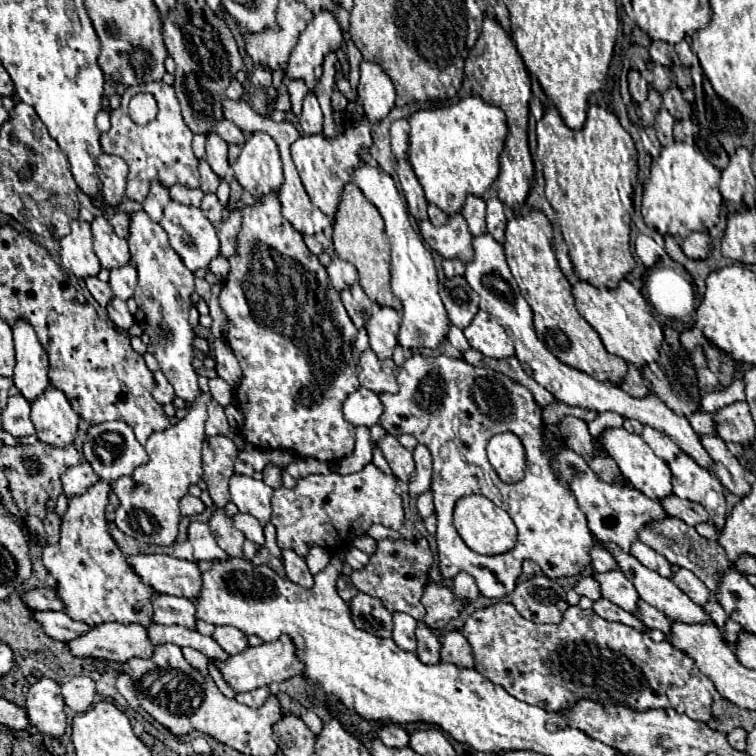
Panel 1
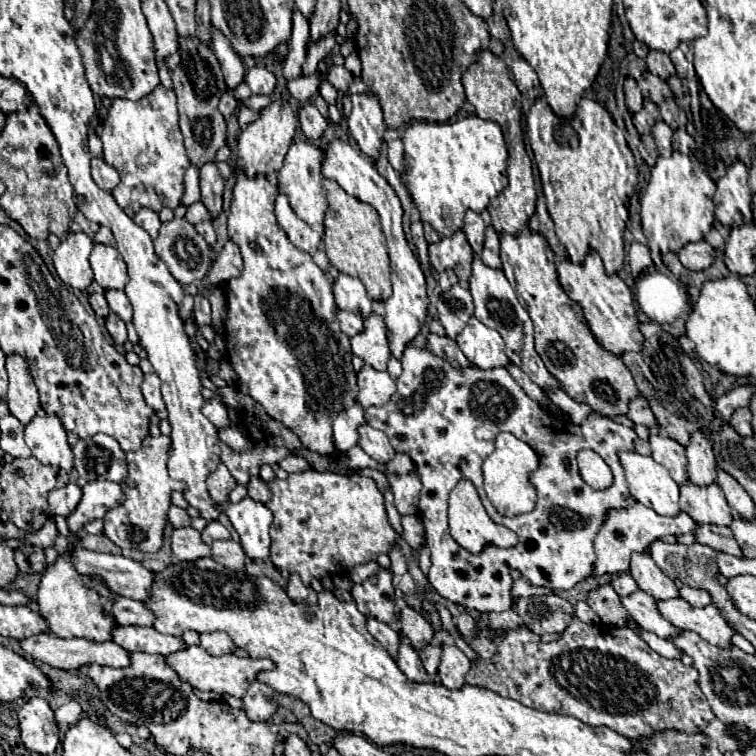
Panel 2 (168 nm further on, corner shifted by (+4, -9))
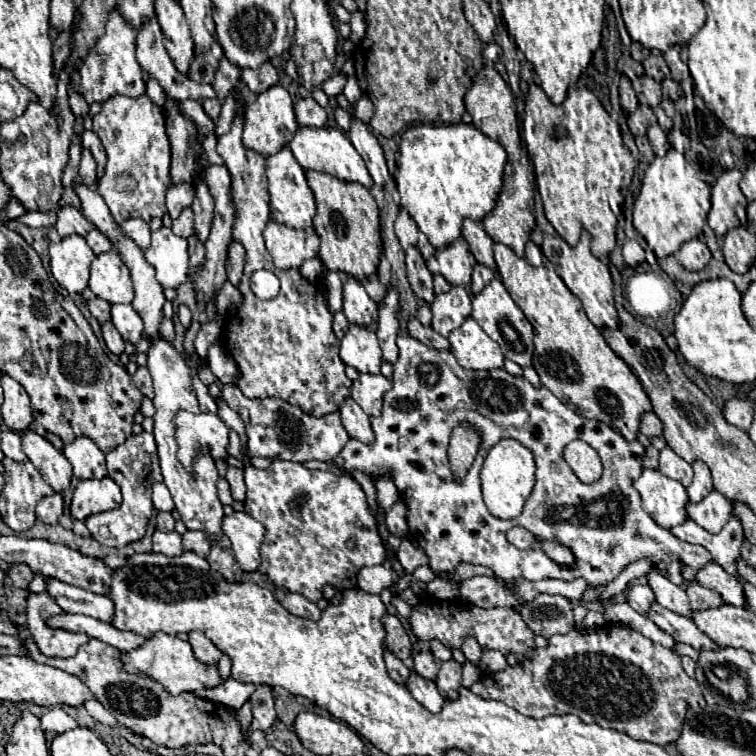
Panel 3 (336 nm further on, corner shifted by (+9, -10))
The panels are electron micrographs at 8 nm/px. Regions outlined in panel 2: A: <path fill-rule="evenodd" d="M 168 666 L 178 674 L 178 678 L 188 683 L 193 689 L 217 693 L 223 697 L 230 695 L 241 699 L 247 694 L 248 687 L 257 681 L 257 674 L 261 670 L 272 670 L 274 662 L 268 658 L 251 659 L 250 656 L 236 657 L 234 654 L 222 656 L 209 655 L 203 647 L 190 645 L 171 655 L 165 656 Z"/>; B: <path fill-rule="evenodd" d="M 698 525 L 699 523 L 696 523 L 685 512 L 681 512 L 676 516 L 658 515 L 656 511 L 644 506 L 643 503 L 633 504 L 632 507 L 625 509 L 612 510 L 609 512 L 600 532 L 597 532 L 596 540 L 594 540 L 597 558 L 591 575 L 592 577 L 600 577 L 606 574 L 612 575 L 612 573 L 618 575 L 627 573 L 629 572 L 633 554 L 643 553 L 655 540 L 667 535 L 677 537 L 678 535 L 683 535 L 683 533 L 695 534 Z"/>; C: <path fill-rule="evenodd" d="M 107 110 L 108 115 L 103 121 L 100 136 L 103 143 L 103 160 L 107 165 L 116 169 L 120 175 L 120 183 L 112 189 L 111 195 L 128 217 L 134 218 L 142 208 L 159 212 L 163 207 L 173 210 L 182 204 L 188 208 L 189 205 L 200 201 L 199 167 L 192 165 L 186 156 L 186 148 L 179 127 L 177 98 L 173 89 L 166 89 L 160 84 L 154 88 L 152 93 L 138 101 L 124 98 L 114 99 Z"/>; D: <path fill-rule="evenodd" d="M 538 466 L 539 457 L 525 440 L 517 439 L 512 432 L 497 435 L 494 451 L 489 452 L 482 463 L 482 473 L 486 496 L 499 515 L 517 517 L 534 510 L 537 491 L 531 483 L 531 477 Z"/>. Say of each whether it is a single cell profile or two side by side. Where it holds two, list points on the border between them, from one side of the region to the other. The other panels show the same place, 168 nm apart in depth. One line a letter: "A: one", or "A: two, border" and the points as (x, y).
A: one
B: one
C: two, border (190, 163), (183, 174), (183, 193), (179, 200), (181, 203)
D: one

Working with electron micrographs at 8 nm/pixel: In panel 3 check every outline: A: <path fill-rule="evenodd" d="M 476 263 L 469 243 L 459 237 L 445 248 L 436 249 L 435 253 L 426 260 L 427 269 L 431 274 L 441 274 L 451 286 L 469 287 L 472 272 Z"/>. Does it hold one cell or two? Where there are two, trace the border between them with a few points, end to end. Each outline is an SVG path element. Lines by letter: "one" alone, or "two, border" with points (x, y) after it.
A: one

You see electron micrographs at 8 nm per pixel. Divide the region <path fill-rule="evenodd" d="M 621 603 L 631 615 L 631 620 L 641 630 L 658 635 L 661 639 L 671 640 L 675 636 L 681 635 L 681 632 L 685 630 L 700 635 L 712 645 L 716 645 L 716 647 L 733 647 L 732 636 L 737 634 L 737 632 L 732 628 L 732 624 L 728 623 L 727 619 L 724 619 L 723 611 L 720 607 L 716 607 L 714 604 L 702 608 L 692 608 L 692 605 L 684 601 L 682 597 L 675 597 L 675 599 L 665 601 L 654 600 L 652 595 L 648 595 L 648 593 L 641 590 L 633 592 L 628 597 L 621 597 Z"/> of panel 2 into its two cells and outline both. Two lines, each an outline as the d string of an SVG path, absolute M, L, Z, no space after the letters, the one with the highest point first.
M637 590L628 597L621 597L621 603L631 615L631 620L641 630L649 631L658 635L661 639L668 640L681 635L681 632L683 632L680 627L668 622L668 619L660 614L656 600L644 591Z
M682 597L656 600L660 614L685 631L692 631L716 647L733 647L732 636L737 634L732 624L724 619L723 611L714 604L692 608Z

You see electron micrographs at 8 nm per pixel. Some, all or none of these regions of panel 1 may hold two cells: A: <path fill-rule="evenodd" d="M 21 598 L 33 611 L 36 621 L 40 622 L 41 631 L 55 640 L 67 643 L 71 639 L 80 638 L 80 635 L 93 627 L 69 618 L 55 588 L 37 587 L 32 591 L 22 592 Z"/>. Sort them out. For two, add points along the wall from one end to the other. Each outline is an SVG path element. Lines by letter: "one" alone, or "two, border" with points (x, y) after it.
A: two, border (33, 611), (52, 609), (64, 612)

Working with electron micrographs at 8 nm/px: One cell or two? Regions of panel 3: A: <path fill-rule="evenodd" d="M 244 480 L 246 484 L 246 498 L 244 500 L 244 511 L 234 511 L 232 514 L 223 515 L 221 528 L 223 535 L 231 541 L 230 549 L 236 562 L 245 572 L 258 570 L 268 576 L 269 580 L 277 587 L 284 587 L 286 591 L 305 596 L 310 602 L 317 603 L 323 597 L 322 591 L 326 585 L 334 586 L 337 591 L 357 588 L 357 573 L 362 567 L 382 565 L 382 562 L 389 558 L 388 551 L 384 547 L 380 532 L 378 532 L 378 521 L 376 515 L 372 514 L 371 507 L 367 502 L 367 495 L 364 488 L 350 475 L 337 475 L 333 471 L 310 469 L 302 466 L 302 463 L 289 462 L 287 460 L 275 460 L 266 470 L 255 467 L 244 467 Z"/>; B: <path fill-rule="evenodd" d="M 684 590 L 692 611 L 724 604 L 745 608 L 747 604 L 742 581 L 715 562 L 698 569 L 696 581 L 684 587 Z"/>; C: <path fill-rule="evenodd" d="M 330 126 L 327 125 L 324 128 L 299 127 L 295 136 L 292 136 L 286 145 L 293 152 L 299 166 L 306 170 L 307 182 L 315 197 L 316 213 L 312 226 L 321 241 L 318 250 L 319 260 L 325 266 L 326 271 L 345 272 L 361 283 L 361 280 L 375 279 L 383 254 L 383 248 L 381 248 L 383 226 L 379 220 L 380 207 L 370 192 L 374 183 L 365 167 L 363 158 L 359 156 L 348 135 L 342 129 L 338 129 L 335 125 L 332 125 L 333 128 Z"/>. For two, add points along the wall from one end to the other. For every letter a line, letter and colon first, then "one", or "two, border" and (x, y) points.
A: two, border (243, 511), (252, 515), (264, 527), (264, 533), (259, 546), (260, 563), (258, 569)
B: two, border (695, 581), (704, 587), (716, 591), (724, 603)
C: two, border (306, 171), (323, 171), (343, 182), (358, 183), (369, 191)

